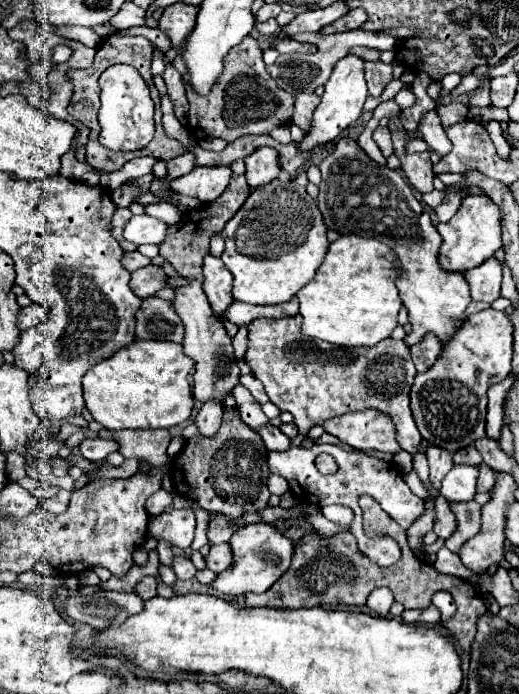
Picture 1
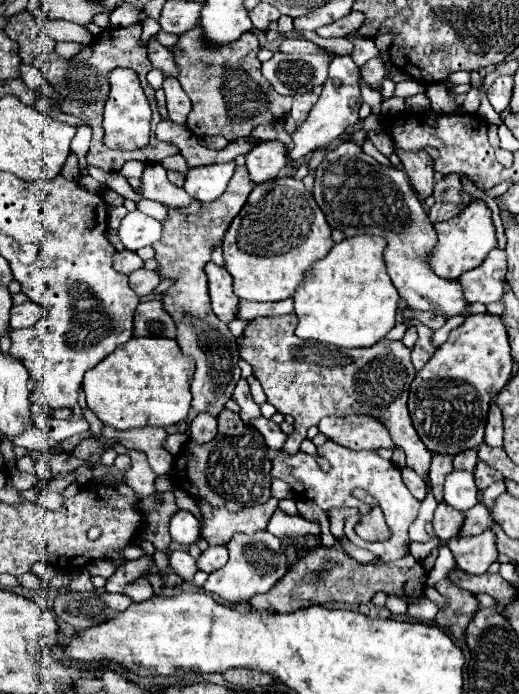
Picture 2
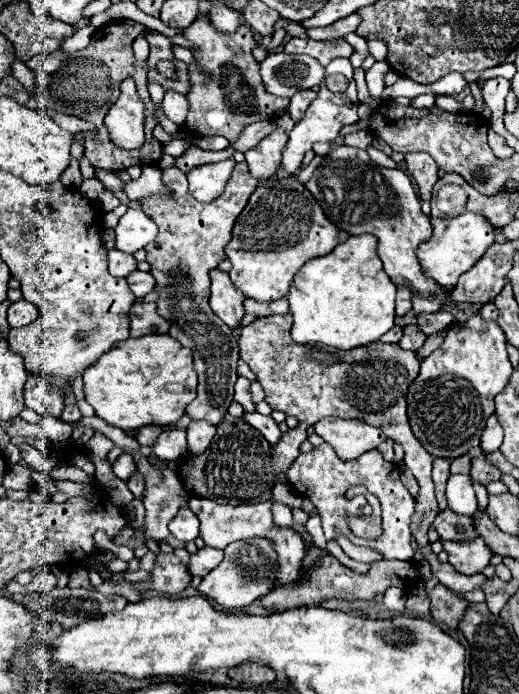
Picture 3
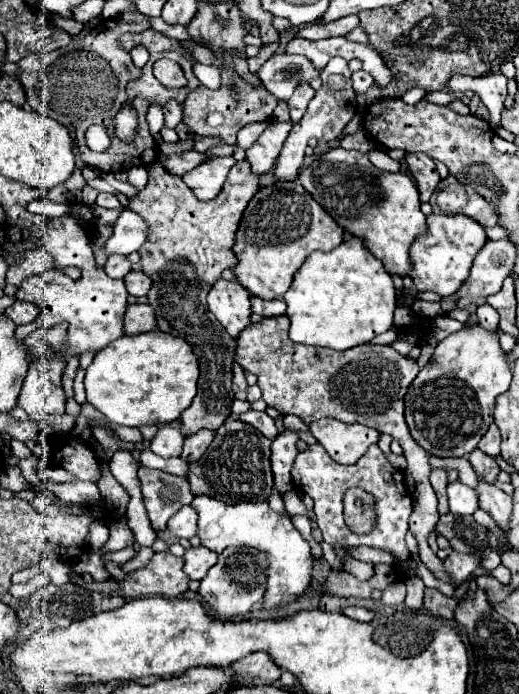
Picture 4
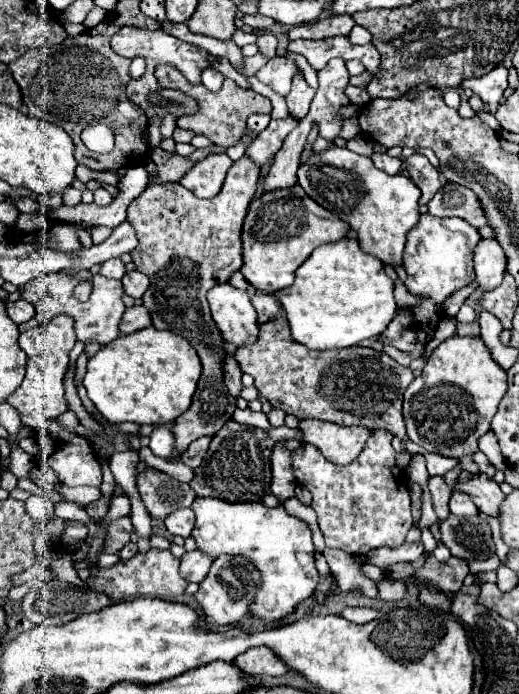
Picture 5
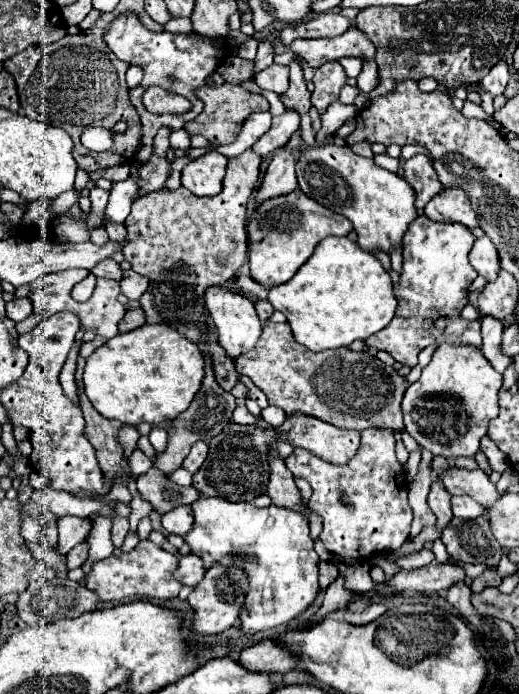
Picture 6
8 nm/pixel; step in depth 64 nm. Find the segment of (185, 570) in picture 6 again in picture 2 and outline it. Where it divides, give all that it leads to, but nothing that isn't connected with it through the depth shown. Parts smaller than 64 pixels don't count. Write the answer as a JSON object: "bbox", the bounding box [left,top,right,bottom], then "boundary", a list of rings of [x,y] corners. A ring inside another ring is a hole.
{"bbox":[196,546,228,574],"boundary":[[[210,546],[206,552],[202,552],[196,564],[198,564],[198,570],[204,570],[210,574],[210,572],[220,570],[226,562],[228,562],[226,546]]]}

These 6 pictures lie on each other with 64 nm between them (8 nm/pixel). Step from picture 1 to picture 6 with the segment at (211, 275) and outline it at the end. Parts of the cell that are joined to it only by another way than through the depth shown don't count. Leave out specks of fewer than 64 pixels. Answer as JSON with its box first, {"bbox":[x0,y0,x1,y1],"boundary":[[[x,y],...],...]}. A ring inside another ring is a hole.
{"bbox":[204,286,262,358],"boundary":[[[212,286],[204,294],[204,302],[206,302],[206,308],[212,316],[216,330],[218,330],[218,342],[224,346],[224,350],[228,352],[230,358],[236,358],[242,352],[248,352],[256,344],[256,340],[260,338],[260,332],[262,332],[262,324],[254,310],[254,304],[246,296],[232,292],[228,288]]]}

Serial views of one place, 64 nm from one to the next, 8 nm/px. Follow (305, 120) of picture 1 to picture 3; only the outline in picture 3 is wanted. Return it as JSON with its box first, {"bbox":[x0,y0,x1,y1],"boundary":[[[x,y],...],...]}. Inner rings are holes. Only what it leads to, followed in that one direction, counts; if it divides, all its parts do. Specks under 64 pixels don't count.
{"bbox":[288,90,316,122],"boundary":[[[302,90],[302,92],[298,92],[298,94],[292,96],[290,106],[288,106],[288,112],[290,112],[290,116],[292,116],[294,122],[300,122],[302,120],[306,108],[312,104],[314,98],[316,98],[316,92],[312,92],[312,90]]]}

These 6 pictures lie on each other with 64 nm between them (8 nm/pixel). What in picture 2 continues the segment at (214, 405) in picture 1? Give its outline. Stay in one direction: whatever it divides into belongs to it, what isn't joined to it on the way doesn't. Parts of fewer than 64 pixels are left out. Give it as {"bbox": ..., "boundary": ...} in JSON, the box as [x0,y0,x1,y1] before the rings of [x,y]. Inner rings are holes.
{"bbox":[190,412,218,444],"boundary":[[[202,412],[202,414],[198,414],[198,416],[192,420],[190,432],[192,432],[192,434],[190,434],[192,440],[196,440],[196,442],[200,442],[200,444],[210,442],[210,440],[216,436],[216,432],[218,432],[218,418],[212,416],[210,412]]]}

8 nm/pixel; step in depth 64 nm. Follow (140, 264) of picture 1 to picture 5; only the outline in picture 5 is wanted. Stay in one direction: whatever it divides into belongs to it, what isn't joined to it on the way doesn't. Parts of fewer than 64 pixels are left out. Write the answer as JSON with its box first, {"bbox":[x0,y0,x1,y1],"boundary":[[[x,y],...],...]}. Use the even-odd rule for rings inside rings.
{"bbox":[99,258,126,280],"boundary":[[[120,258],[106,260],[99,270],[100,274],[116,280],[121,280],[126,272],[126,264],[124,264]]]}

